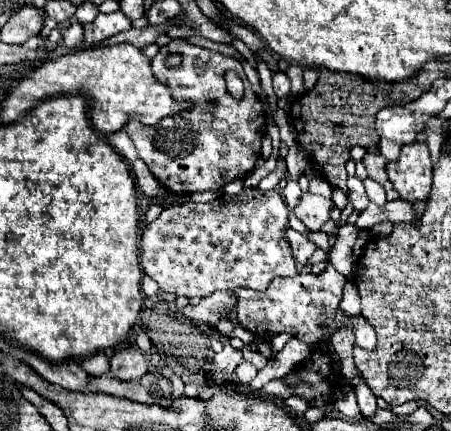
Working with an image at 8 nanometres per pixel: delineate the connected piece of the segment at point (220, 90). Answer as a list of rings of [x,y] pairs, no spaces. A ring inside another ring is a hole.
[[[173,38],[167,46],[161,46],[151,60],[156,80],[171,89],[174,99],[189,101],[192,106],[177,116],[163,118],[155,126],[131,120],[123,130],[133,140],[139,158],[169,192],[193,194],[219,190],[227,182],[245,176],[255,168],[261,156],[261,140],[265,136],[265,112],[261,98],[251,90],[243,66],[239,64],[241,62],[231,56],[189,44],[183,38]],[[171,50],[185,54],[185,66],[179,66],[177,70],[165,68],[165,58]],[[227,70],[235,70],[245,84],[241,100],[235,100],[225,88]]]

